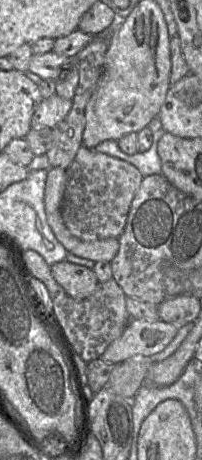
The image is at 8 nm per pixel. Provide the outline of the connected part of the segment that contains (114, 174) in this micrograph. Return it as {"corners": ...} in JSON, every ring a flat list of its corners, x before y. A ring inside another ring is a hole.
{"corners":[[82,145,66,172,61,214,70,233,86,242,119,238,125,229,131,203,144,178,140,171,125,160]]}

